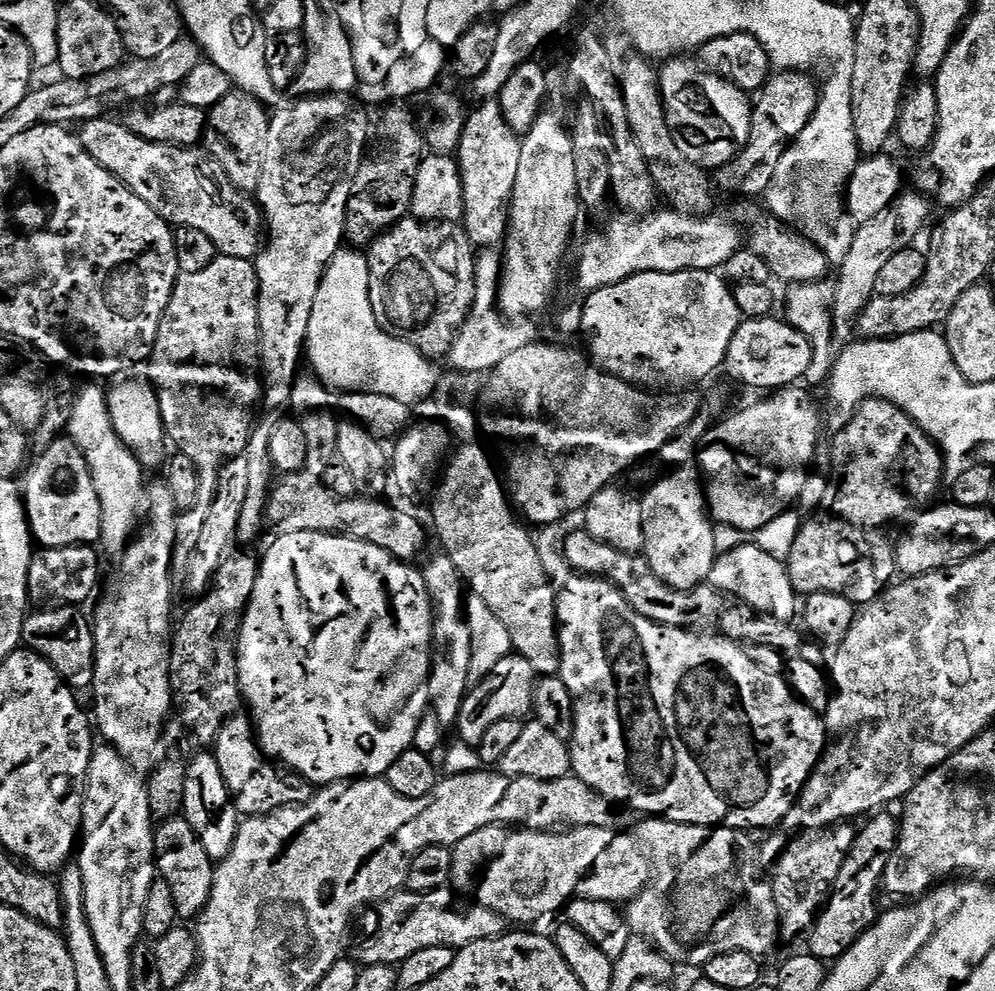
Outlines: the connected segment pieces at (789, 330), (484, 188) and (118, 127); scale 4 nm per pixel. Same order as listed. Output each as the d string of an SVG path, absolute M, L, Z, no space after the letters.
M765 318L741 319L734 338L730 338L730 350L726 350L722 368L736 380L749 384L752 388L779 390L799 385L804 380L806 370L810 370L812 344L806 334L799 332L787 319Z
M484 102L479 106L481 108L473 107L469 111L458 151L458 163L464 187L462 227L477 249L488 250L499 245L508 231L522 140L506 122L499 103Z
M113 118L99 120L85 120L79 129L80 140L86 150L110 174L114 174L127 186L142 202L146 202L161 218L173 226L202 230L210 242L214 242L217 253L230 258L242 258L255 261L262 251L262 241L266 236L266 221L260 211L259 203L249 193L243 192L222 170L222 166L213 158L207 148L203 146L189 146L187 144L167 144L154 142L142 138L129 130L127 123L120 124Z

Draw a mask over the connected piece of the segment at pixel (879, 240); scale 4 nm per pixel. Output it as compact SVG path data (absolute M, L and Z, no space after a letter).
M907 192L897 196L889 208L877 212L870 222L857 227L850 254L839 267L840 282L835 283L836 298L832 303L832 331L839 343L841 340L841 345L853 343L858 318L876 295L878 274L882 274L882 266L886 266L886 262L890 262L898 250L909 247L913 243L912 236L918 235L928 220L927 198L916 192Z

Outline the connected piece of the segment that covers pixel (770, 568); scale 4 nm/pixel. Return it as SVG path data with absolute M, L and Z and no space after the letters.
M745 542L733 546L729 552L719 553L712 567L710 582L725 597L735 598L762 614L774 614L774 618L789 622L797 619L798 594L790 582L785 561L766 554L766 550L758 546Z

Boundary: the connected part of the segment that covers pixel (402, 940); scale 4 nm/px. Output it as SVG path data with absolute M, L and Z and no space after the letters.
M447 887L433 892L401 890L393 896L387 896L359 917L360 937L353 948L351 945L351 959L360 966L399 966L406 958L410 958L410 954L418 954L418 950L430 950L430 946L446 946L459 950L470 942L496 940L509 931L509 921L494 914L494 910L488 910L486 906L475 902L469 903L470 906L467 908L463 903L467 904L455 891Z

